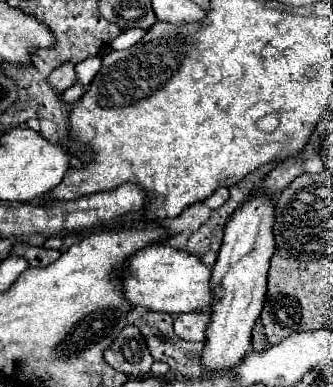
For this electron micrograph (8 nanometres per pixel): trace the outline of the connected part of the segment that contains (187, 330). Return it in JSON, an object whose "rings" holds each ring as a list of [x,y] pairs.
{"rings":[[[191,312],[191,314],[179,314],[173,326],[181,340],[205,340],[207,324],[209,324],[209,314]]]}

